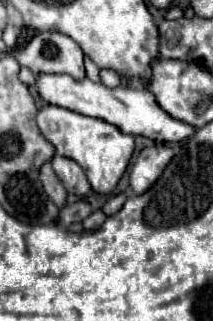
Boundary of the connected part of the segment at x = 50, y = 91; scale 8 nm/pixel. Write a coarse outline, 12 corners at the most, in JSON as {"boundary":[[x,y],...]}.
{"boundary":[[36,75],[36,91],[122,133],[176,143],[196,129],[144,87]]}

